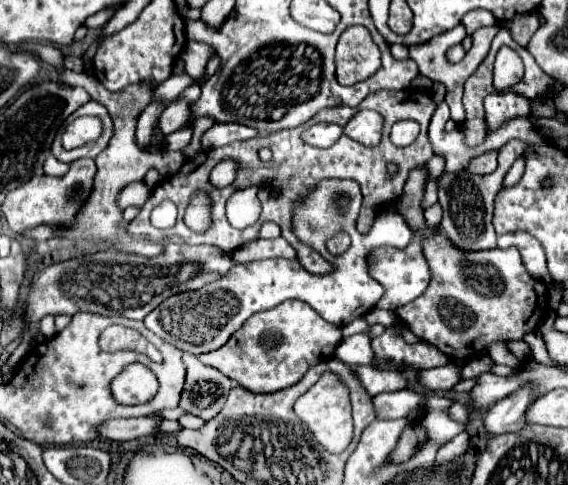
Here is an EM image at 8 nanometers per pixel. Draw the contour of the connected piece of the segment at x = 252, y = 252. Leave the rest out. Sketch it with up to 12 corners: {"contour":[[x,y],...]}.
{"contour":[[280,236],[254,240],[234,250],[240,264],[266,258],[294,258]]}

